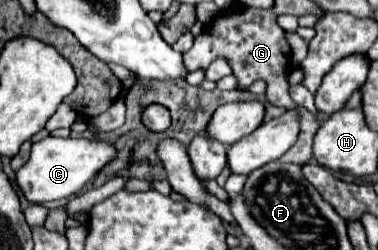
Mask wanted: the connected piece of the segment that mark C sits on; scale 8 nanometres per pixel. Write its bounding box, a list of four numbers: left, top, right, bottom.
[17,136,117,204]

